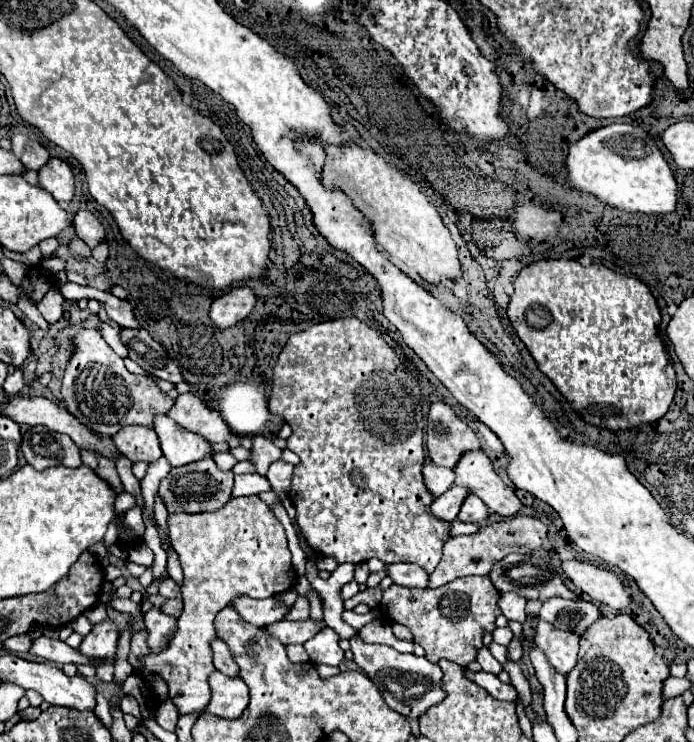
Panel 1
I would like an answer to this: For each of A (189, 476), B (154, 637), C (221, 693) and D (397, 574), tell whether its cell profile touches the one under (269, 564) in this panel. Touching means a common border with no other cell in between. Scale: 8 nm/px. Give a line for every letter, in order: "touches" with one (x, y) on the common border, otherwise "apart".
A: touches (202, 511)
B: touches (169, 642)
C: touches (210, 688)
D: apart

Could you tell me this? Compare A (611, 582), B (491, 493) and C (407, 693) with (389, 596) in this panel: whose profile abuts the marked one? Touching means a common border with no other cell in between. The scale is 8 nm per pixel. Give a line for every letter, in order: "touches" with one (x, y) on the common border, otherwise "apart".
A: apart
B: apart
C: touches (429, 660)

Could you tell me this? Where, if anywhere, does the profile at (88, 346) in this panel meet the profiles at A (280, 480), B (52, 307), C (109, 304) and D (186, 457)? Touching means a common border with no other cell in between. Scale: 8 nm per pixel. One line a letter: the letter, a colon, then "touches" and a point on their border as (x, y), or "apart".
A: apart
B: apart
C: apart
D: touches (154, 416)

